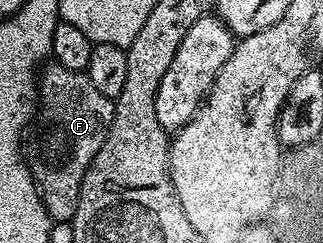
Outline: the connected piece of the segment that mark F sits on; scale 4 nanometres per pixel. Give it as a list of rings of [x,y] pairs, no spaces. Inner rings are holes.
[[[56,64],[42,69],[39,74],[39,105],[35,111],[35,129],[33,139],[28,139],[24,151],[25,160],[29,163],[29,171],[37,186],[37,195],[45,205],[45,211],[53,222],[72,223],[75,212],[79,208],[79,192],[83,184],[83,176],[95,160],[99,148],[103,148],[103,140],[113,123],[114,99],[103,96],[103,92],[95,89],[95,84],[86,76],[83,70],[63,68]]]

